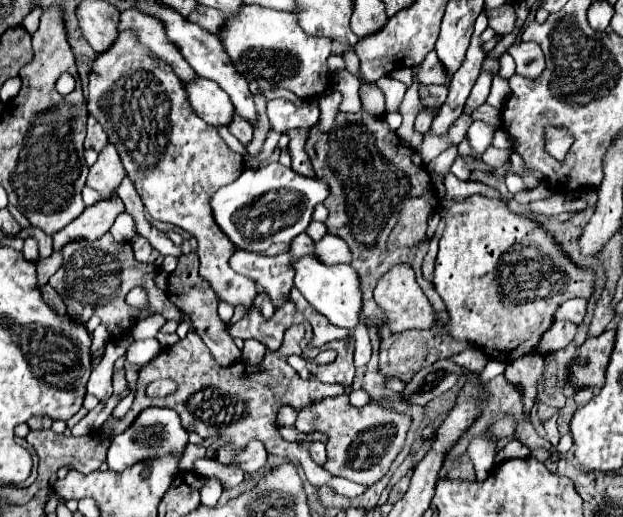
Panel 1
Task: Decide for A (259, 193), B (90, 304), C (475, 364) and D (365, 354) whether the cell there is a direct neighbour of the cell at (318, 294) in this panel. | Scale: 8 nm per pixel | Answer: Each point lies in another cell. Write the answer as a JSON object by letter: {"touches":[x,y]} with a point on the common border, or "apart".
{"A":{"touches":[296,236]},"B":"apart","C":"apart","D":{"touches":[356,326]}}

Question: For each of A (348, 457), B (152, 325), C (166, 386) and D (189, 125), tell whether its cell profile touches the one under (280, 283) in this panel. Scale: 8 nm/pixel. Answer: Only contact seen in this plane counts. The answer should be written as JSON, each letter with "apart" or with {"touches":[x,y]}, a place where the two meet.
{"A":"apart","B":"apart","C":"apart","D":{"touches":[241,274]}}

